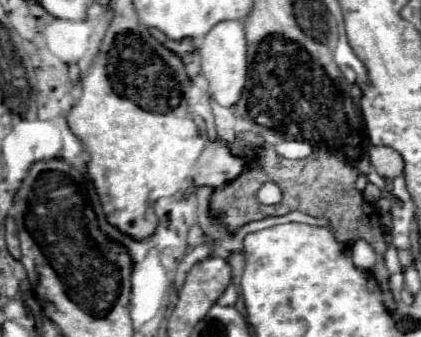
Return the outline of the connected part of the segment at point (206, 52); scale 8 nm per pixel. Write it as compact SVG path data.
M227 19L227 21L219 21L213 29L209 29L209 33L199 35L203 37L203 43L199 47L201 53L201 69L203 75L209 81L209 89L213 99L219 105L235 105L241 97L241 91L245 87L247 81L249 62L245 57L245 19Z

